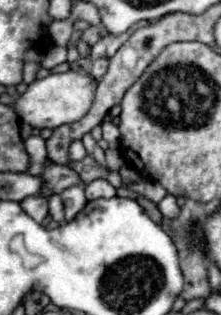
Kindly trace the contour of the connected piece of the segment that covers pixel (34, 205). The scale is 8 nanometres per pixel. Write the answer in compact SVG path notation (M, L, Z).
M42 195L26 197L20 205L22 205L22 209L24 209L36 223L42 223L42 219L48 215L48 201L46 201L46 197L42 197Z

